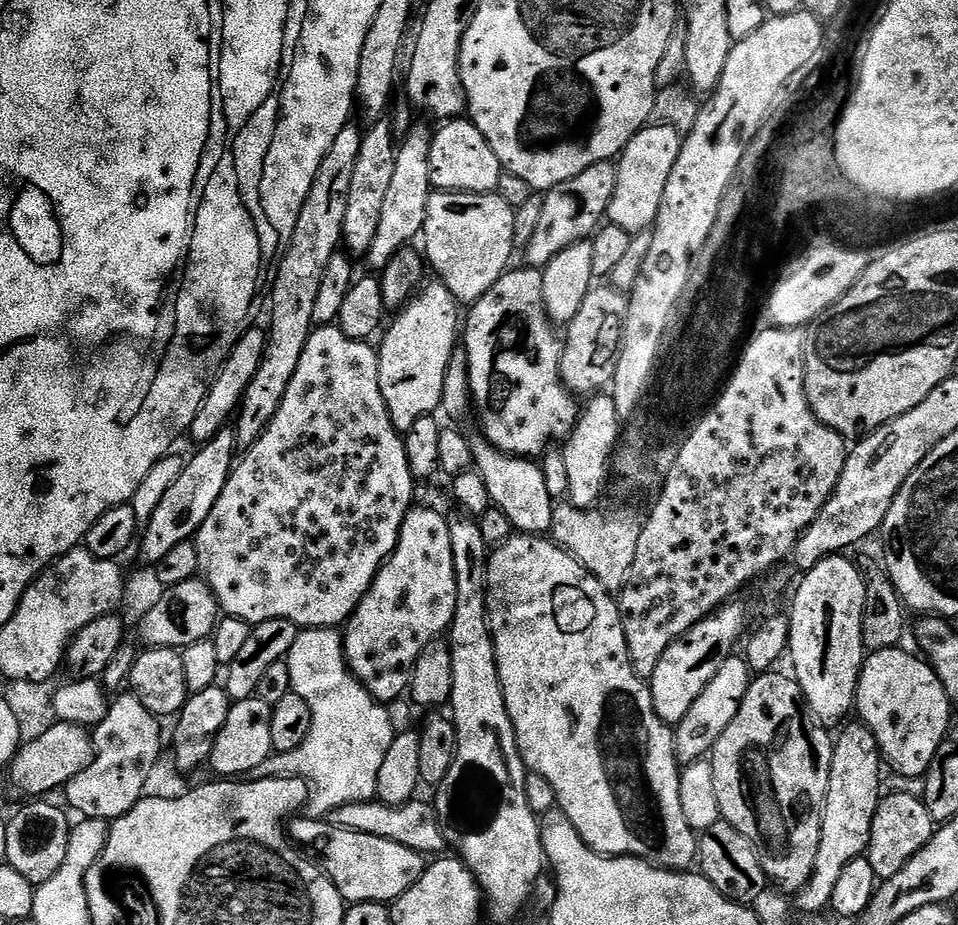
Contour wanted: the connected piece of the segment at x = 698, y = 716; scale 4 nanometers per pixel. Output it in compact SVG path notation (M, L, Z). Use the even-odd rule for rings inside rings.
M734 654L730 658L726 658L726 662L722 662L718 674L714 674L714 678L710 678L706 690L702 690L702 694L698 694L698 702L694 702L694 706L690 706L690 711L686 713L686 718L682 718L682 722L675 725L676 758L681 765L705 759L711 753L718 738L722 738L726 726L730 726L730 722L734 722L734 718L742 706L742 698L746 698L746 690L750 690L753 679L752 667L745 662L743 655Z

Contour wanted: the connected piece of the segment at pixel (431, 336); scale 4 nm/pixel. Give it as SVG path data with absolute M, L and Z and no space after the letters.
M425 283L407 305L395 313L396 321L387 325L388 333L386 328L384 341L378 344L378 382L382 386L382 398L386 398L386 410L390 410L390 418L402 434L406 434L418 418L431 416L440 408L442 386L446 386L446 370L450 366L450 358L458 350L458 337L462 332L461 321L456 321L456 308L458 302L445 284Z

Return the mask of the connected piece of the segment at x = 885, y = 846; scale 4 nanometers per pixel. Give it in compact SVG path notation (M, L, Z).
M896 792L893 796L885 795L874 814L874 826L870 830L867 857L870 866L874 866L874 874L881 881L894 878L926 842L930 842L934 831L934 823L928 813L927 806L919 795L911 796L908 792Z

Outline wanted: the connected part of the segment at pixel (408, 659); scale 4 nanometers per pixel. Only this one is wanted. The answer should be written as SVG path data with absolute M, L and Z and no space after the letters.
M413 506L402 522L396 549L378 570L370 590L364 595L342 632L348 668L375 700L387 706L409 691L418 654L422 654L428 644L441 639L447 633L448 627L452 625L457 602L458 582L454 582L454 554L450 547L448 516L425 506Z

